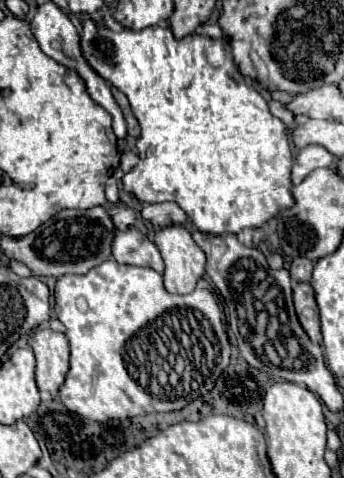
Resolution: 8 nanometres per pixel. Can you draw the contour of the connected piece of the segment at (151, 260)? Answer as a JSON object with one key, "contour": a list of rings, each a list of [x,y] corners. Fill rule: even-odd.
{"contour":[[[129,227],[125,231],[115,231],[111,253],[117,263],[151,267],[157,273],[163,273],[163,259],[153,241],[149,241],[139,229]]]}

